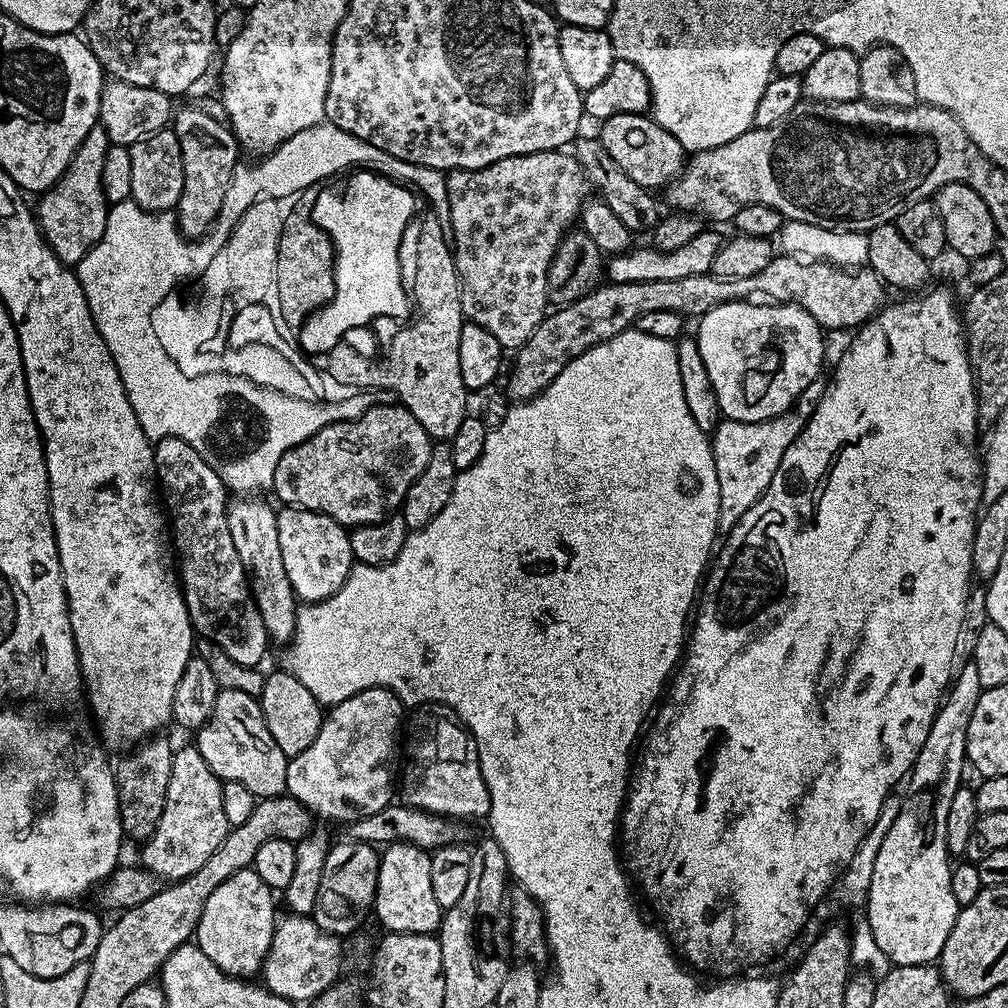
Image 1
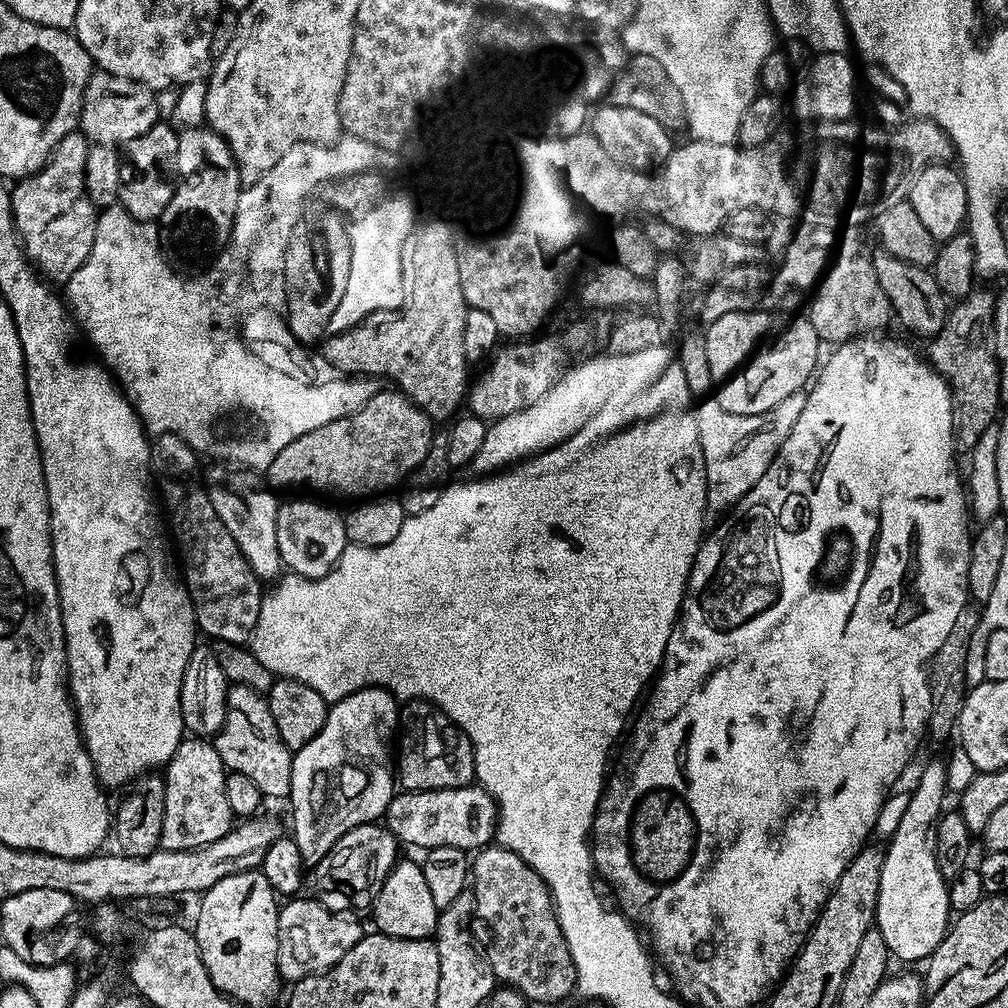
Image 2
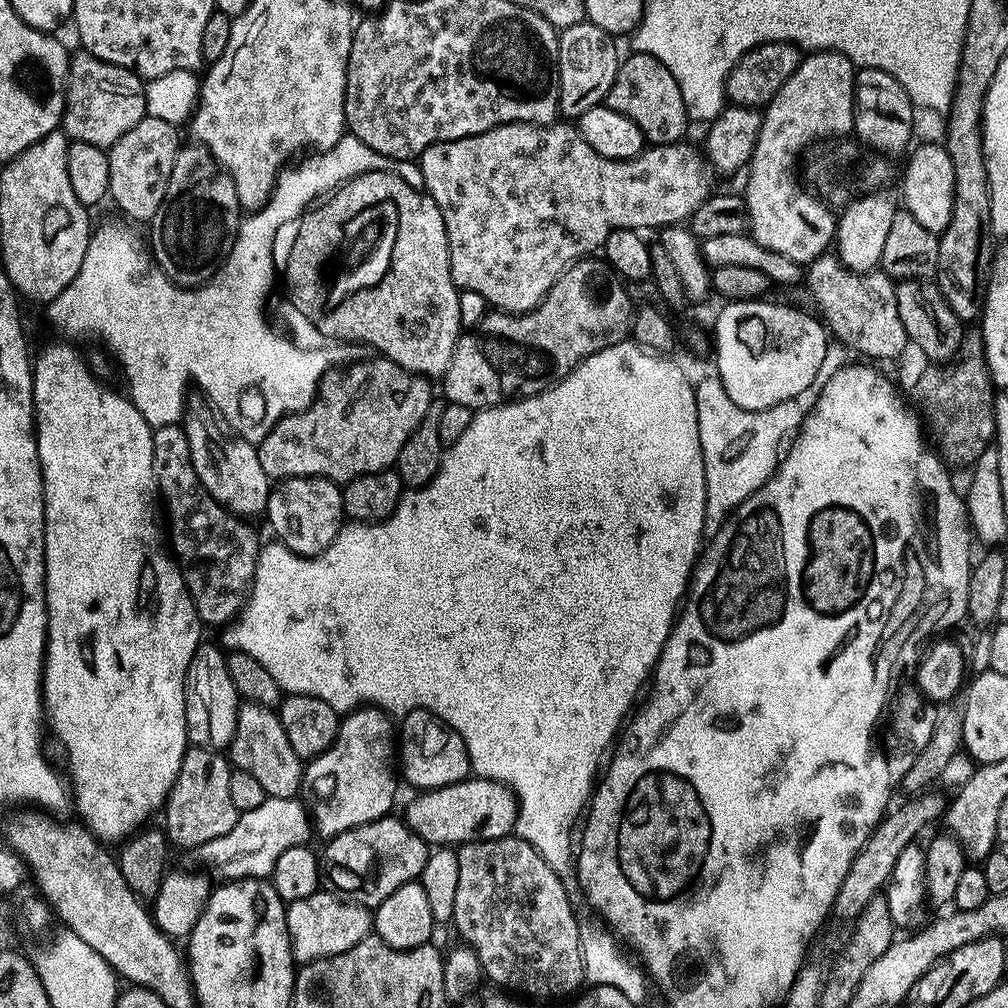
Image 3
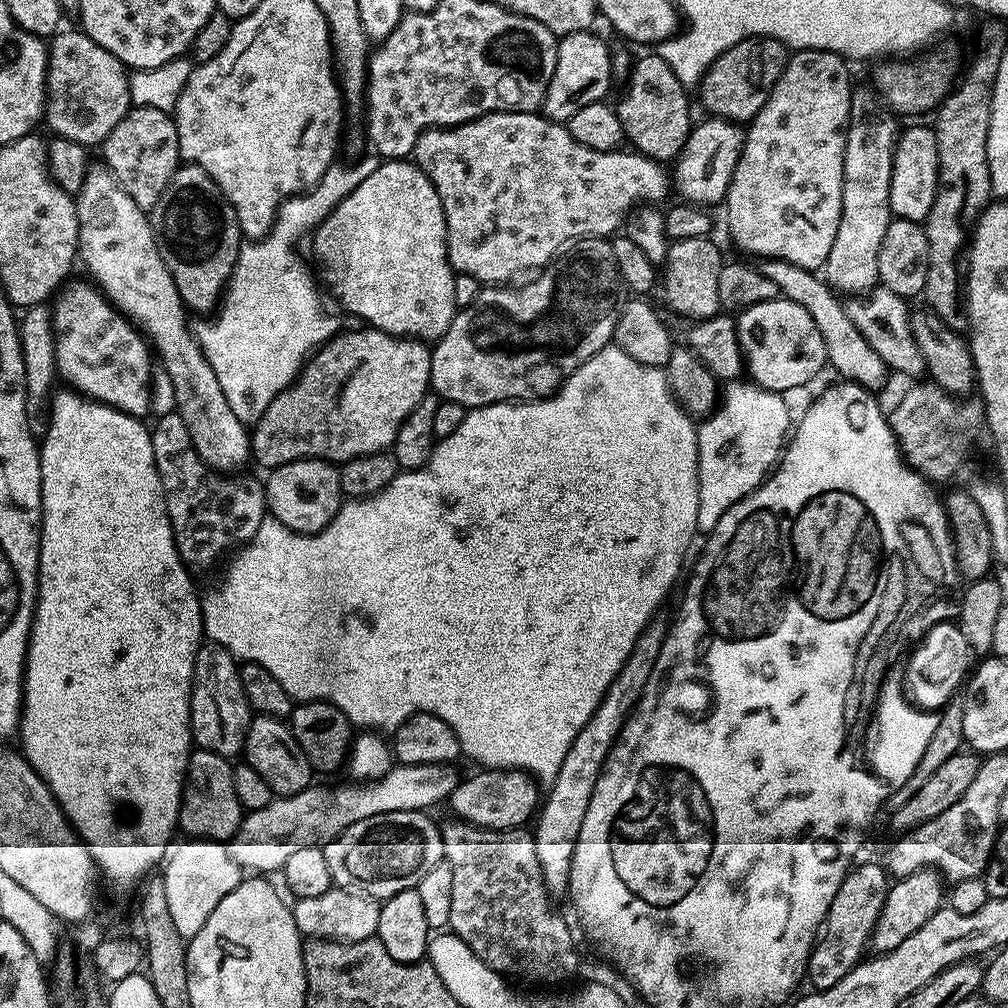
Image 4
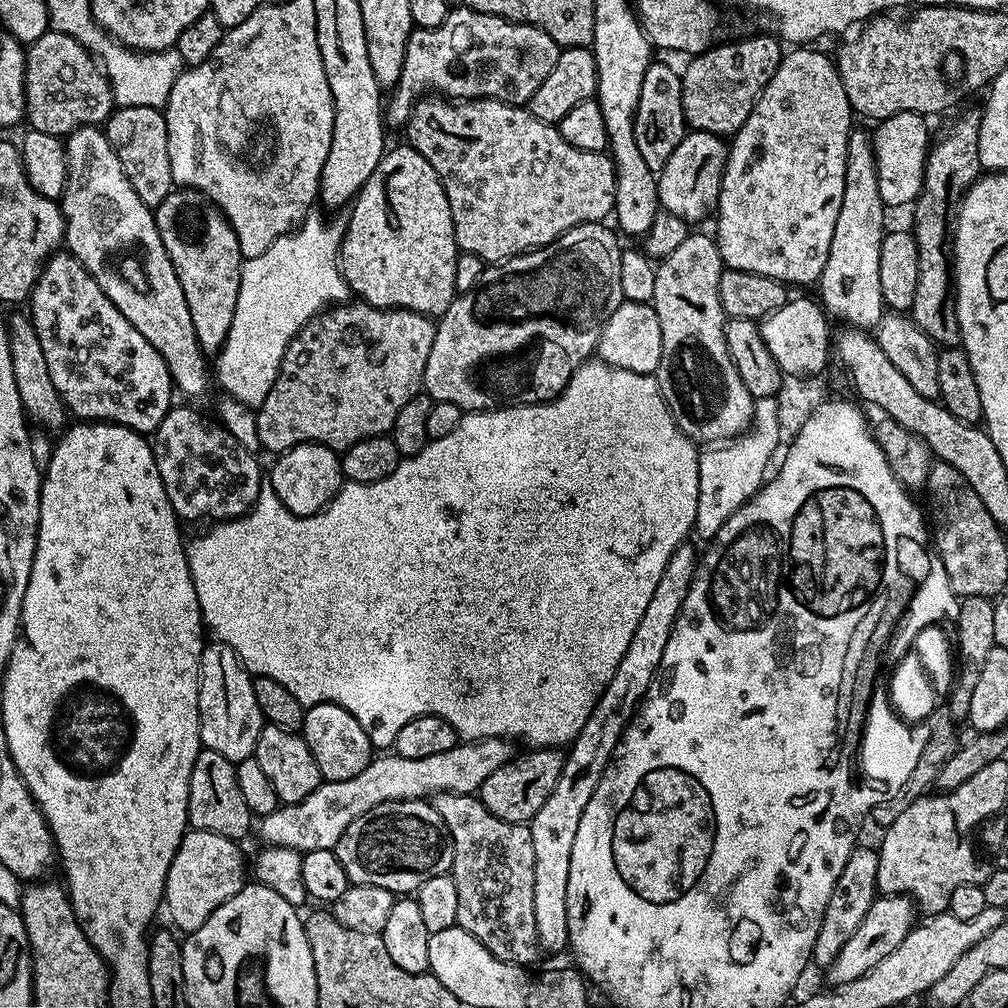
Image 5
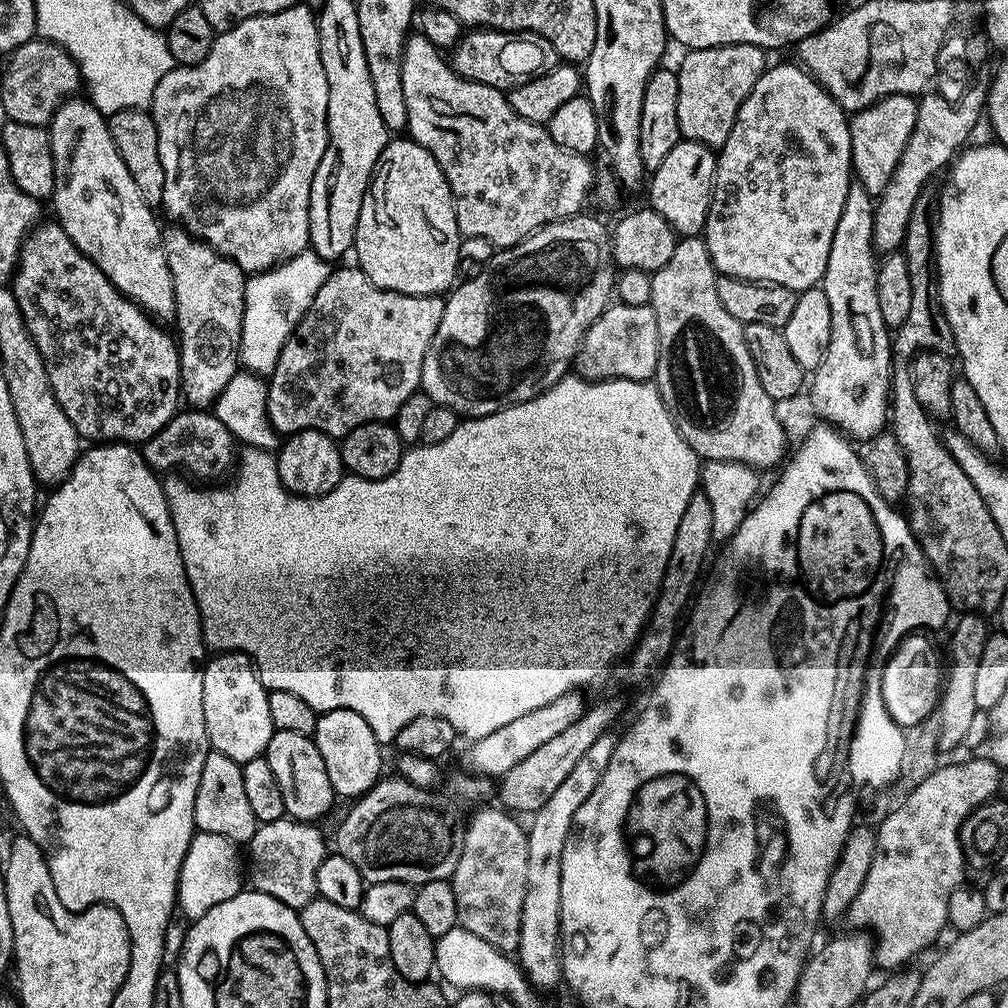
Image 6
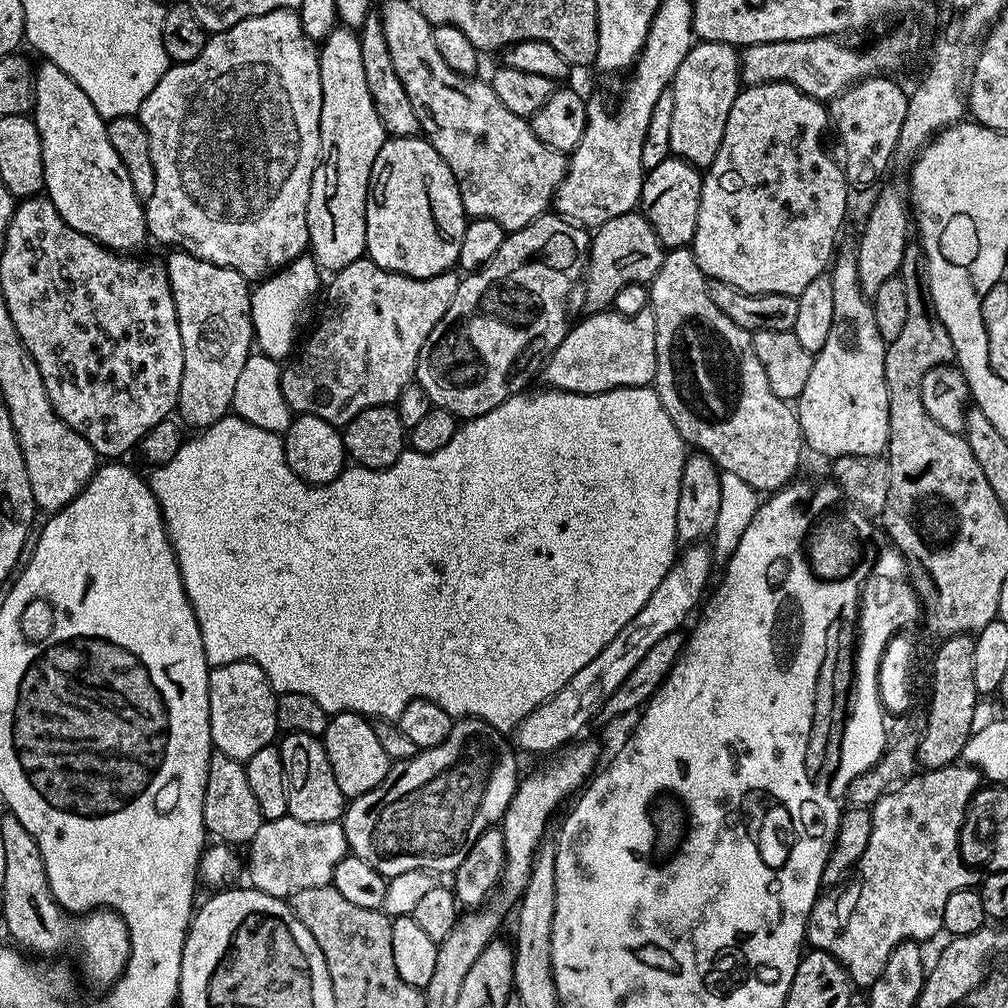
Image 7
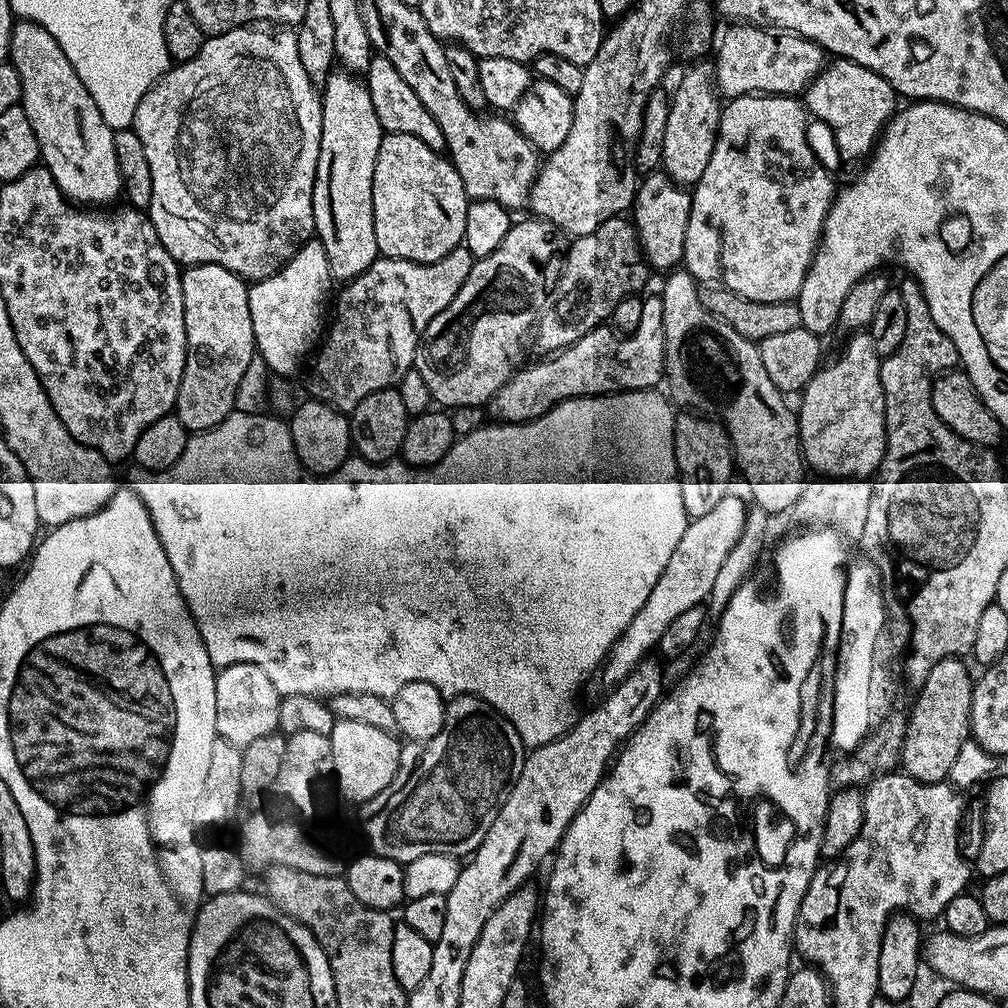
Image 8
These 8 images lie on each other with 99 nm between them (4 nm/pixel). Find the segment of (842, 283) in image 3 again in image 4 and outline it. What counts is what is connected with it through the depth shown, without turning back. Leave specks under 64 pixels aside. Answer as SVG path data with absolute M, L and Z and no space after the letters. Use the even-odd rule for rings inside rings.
M877 286L867 293L863 298L852 298L847 301L846 307L850 314L850 322L854 322L854 326L858 326L858 330L862 330L862 338L866 338L866 342L870 342L870 346L874 346L878 358L882 358L882 362L888 364L889 369L893 373L901 372L904 376L916 376L912 378L920 378L925 375L924 359L918 350L918 342L912 333L912 318L910 308L907 308L905 297L894 294L894 290Z

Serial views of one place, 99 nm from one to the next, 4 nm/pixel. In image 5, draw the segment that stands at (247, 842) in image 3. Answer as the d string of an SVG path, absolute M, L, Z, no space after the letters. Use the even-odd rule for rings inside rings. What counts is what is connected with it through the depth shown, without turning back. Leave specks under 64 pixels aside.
M490 736L487 740L457 742L453 748L442 754L430 754L430 758L377 755L369 760L362 774L354 774L354 778L345 780L317 783L300 803L277 806L269 816L259 821L258 832L260 828L261 838L269 845L291 850L293 853L296 851L296 854L335 849L336 843L345 839L346 833L361 816L368 815L380 804L386 804L390 800L424 802L439 792L468 796L479 793L482 782L486 782L486 778L490 778L494 770L509 763L513 755L511 746L513 747L507 739Z

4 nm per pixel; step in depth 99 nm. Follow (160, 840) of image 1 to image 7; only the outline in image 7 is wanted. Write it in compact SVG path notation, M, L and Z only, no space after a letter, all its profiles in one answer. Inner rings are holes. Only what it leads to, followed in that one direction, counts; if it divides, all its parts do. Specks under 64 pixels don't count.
M213 751L208 763L208 777L204 791L205 829L211 835L213 832L217 841L229 846L237 846L236 844L247 846L252 843L254 834L258 834L264 821L258 806L258 798L254 798L254 790L250 790L250 782L246 779L244 764L226 754Z

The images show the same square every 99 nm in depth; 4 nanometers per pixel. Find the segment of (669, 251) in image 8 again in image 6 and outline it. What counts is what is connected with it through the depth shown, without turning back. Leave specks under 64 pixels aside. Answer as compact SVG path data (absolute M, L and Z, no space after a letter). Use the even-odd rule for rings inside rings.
M682 138L647 181L647 203L666 220L677 237L696 238L704 231L708 207L712 204L712 176L716 173L716 157L713 149Z

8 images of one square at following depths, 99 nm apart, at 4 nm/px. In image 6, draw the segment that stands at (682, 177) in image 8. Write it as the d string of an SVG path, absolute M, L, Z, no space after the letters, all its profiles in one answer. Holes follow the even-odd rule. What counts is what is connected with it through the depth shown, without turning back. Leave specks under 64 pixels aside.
M723 44L713 48L694 48L683 53L684 61L676 72L678 78L678 130L683 139L696 142L707 148L718 150L730 138L730 130L734 126L736 111L740 104L746 102L750 90L754 90L754 82L764 75L765 49L757 44Z

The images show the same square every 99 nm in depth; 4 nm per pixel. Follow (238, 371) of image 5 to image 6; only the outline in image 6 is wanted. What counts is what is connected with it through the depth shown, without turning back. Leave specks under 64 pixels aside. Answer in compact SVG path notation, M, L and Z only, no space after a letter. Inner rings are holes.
M319 259L319 274L302 274L290 264L277 266L266 272L258 272L247 277L244 286L244 333L240 336L240 364L247 371L270 374L276 369L280 351L292 331L300 323L312 300L324 281L330 268L329 261Z

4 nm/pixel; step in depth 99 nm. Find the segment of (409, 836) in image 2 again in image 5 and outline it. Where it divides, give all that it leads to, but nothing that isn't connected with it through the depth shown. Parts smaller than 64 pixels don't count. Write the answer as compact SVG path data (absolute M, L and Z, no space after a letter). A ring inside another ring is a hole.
M537 748L525 753L525 756L517 755L511 762L494 770L494 774L490 774L486 782L482 782L478 793L479 800L486 810L508 823L527 825L532 821L534 814L542 810L542 802L550 798L564 769L565 753L556 748Z

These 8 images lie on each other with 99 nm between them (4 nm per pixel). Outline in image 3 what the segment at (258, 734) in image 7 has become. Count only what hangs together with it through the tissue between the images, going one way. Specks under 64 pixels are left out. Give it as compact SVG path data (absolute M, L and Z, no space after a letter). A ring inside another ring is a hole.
M200 643L188 667L188 682L184 693L186 730L189 741L195 747L224 750L234 738L242 697L237 694L234 682L230 682L230 674L226 670L225 653L221 645L216 644Z

